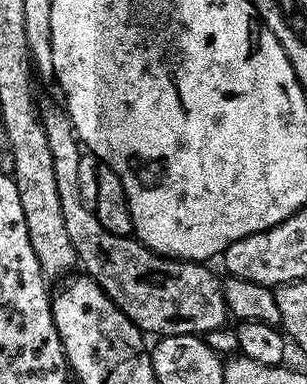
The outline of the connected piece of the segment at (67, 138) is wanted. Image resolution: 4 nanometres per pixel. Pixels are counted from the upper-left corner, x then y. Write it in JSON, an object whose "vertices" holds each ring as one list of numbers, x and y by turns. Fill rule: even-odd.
{"vertices":[[62,106,42,108,42,121,45,135,49,139,50,152,53,153,54,176,57,177,58,196,61,199,62,216,65,217,66,232,75,250,75,258,82,270,98,283,107,296,133,320,140,331,152,336,165,335,198,335,206,336,206,331,215,331,223,322,228,322,227,306,223,296,223,285,220,276,210,271,210,266,203,263,188,263,181,259,168,259,148,249,144,243,131,235,109,233,101,221,97,221,94,210,85,208,81,202,78,187,77,165,81,165,81,144,71,125,71,118]]}

